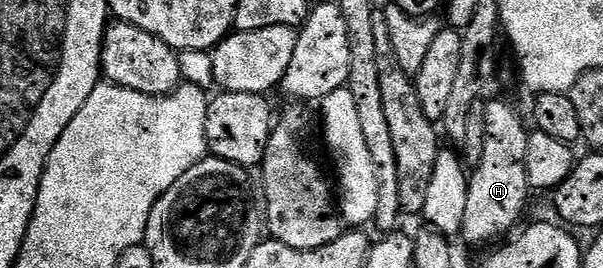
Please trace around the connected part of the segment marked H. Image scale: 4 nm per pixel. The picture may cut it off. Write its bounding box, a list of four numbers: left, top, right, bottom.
[460,99,531,244]

